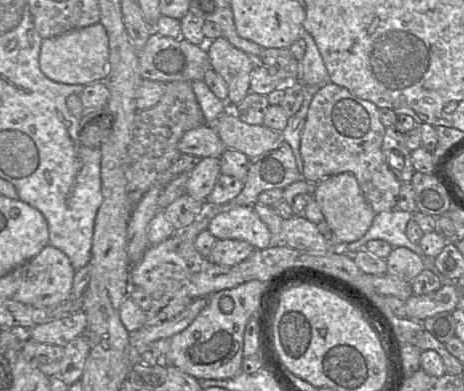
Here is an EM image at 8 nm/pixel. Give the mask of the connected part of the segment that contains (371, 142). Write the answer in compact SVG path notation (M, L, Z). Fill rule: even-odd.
M333 82L326 84L313 97L301 133L302 178L315 185L326 177L350 172L375 214L396 209L401 182L384 160L382 142L385 130L375 104Z

